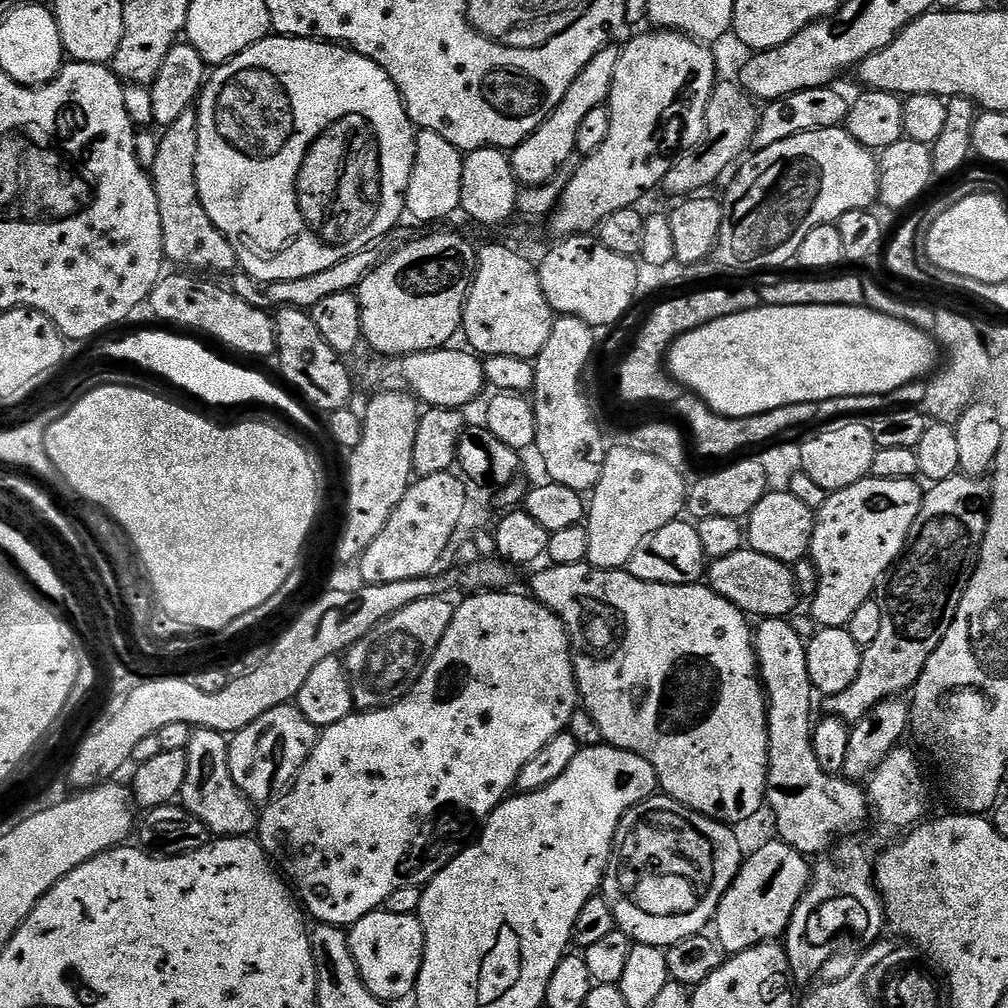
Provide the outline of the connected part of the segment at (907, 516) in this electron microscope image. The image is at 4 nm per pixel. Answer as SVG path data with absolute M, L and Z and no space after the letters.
M869 478L867 480L859 480L854 482L854 486L846 486L846 490L838 490L829 495L828 501L816 512L816 525L814 526L814 534L812 535L812 551L810 559L814 562L814 566L818 570L818 586L816 587L816 595L811 597L812 612L810 611L810 619L813 625L820 628L847 628L850 618L854 618L855 612L862 607L862 602L873 599L876 590L883 576L892 567L892 563L897 560L904 551L906 538L910 534L910 526L914 526L914 518L918 518L918 510L924 501L925 489L919 488L916 480L877 480Z

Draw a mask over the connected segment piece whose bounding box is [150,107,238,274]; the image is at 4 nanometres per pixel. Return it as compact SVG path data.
M190 107L186 114L181 114L178 122L163 129L159 137L158 158L154 158L154 166L150 169L152 185L156 188L158 198L158 214L162 214L162 246L165 261L181 264L181 269L191 270L196 274L212 274L208 272L237 271L238 265L234 246L210 222L210 214L200 201L196 185L196 159L198 158L198 130L196 129L197 109Z

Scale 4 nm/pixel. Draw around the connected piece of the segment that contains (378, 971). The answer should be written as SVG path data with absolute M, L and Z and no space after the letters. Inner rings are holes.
M383 910L366 914L357 924L351 925L348 945L370 994L391 1002L415 993L416 979L424 961L424 931L419 915L390 914Z

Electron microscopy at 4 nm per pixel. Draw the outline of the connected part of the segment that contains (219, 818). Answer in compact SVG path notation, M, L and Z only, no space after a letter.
M193 728L186 754L186 782L182 782L178 800L198 822L205 824L213 837L247 836L251 837L258 828L258 812L251 800L238 790L230 774L228 761L229 737L218 730Z

